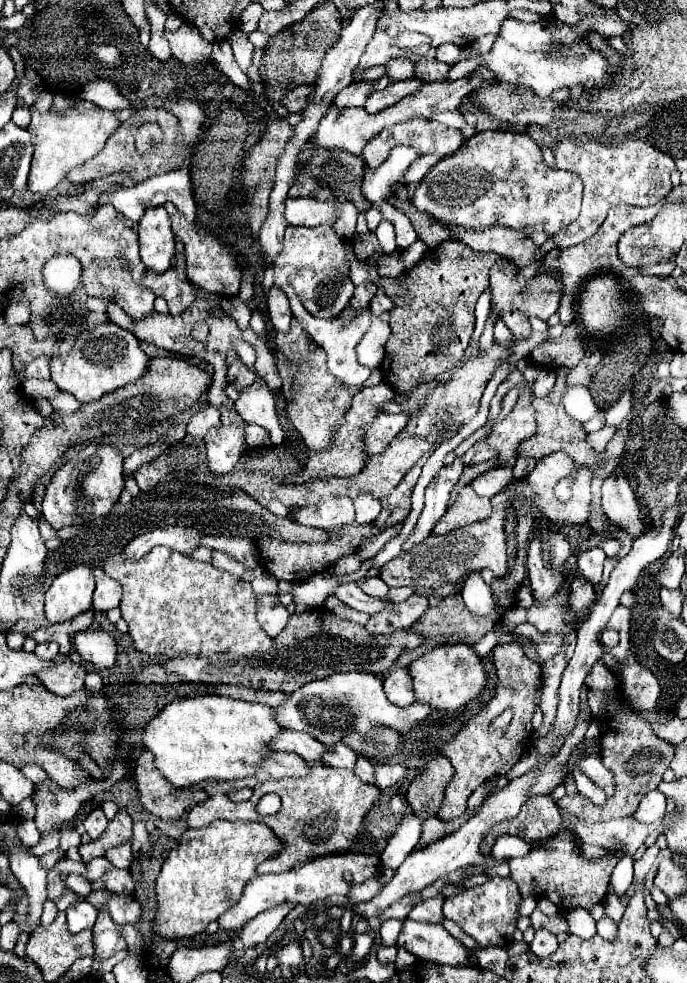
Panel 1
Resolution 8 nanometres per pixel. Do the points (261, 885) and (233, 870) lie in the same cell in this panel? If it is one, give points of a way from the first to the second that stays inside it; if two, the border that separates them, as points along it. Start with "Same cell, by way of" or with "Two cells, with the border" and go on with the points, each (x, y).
Two cells, with the border (217, 921), (226, 910), (236, 905), (244, 891), (244, 886), (249, 884), (250, 880), (253, 880), (257, 875)

